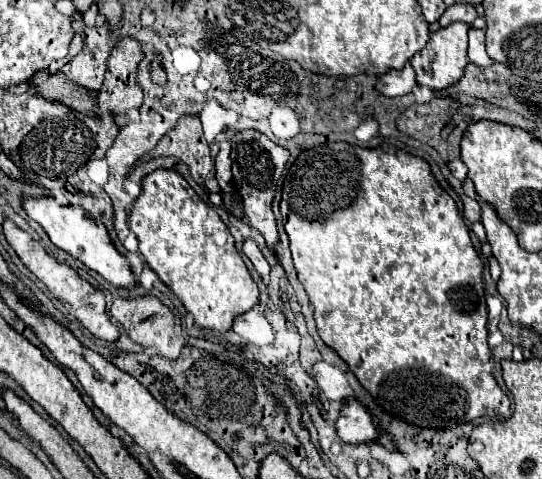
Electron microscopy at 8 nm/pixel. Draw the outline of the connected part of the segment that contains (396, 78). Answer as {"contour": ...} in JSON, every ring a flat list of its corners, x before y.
{"contour":[[409,63,399,71,389,69,381,77,377,77,377,85,375,85,375,89,387,97,407,95,407,93,411,93,413,87,415,87,415,75,413,75,413,69]]}

